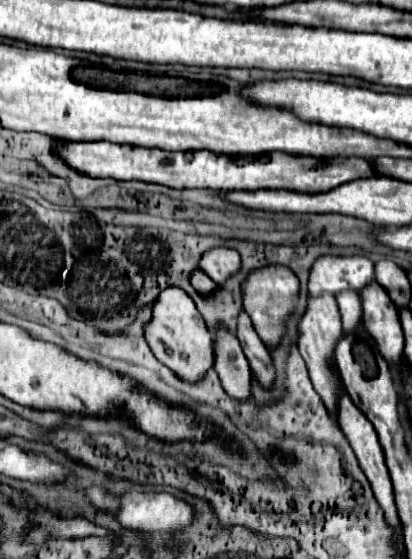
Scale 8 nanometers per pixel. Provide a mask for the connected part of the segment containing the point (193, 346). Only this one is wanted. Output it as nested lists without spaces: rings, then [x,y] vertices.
[[[178,287],[160,293],[152,307],[152,321],[146,325],[146,339],[160,363],[170,367],[182,381],[196,383],[214,367],[214,341],[194,301]]]

